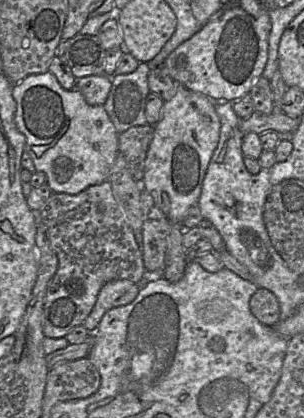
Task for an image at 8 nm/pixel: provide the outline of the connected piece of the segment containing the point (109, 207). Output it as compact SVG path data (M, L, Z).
M109 181L90 186L70 195L52 193L39 211L39 222L47 228L51 248L58 259L57 270L49 281L43 309L43 334L48 338L65 337L72 328L82 325L91 313L101 288L112 280L138 283L145 272L142 250L136 242L133 229L127 223L112 191Z

